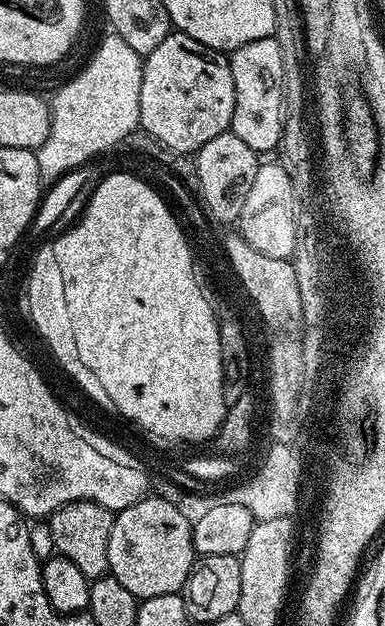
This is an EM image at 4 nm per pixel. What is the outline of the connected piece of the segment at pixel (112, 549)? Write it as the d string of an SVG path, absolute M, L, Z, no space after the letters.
M146 496L135 504L116 511L111 524L111 536L107 540L107 560L109 561L108 573L131 596L139 600L151 596L167 596L168 594L181 594L185 589L185 581L195 565L195 551L193 548L193 528L190 515L185 515L173 502L165 498L153 498Z

